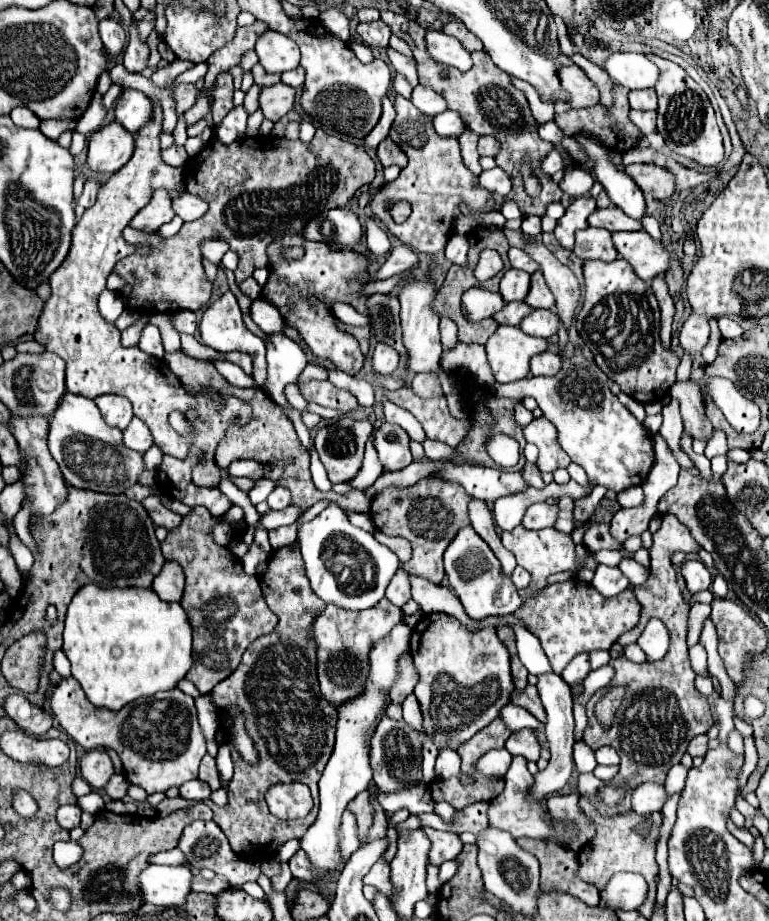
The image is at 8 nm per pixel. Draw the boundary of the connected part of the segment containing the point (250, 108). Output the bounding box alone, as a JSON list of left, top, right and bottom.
[245,84,261,114]

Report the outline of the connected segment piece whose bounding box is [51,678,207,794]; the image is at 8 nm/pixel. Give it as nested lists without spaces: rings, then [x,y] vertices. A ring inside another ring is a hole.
[[[63,678],[53,690],[51,708],[67,736],[85,750],[113,748],[123,762],[125,778],[149,794],[167,792],[173,786],[197,778],[199,762],[207,754],[193,698],[177,688],[159,692],[151,698],[139,698],[123,710],[111,712],[91,706],[75,678]]]

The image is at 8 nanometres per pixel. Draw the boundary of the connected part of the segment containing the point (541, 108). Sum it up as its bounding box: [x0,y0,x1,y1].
[513,78,555,125]

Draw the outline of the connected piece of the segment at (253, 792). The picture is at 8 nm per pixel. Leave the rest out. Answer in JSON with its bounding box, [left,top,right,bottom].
[204,542,337,856]

